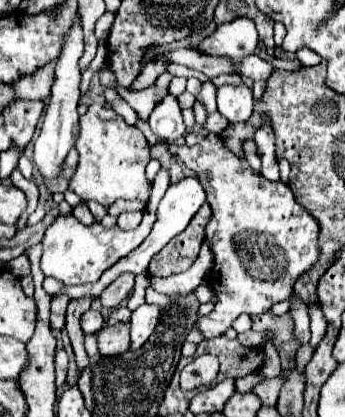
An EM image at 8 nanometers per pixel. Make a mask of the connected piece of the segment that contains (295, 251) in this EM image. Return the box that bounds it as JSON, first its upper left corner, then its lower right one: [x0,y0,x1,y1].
[168,134,319,340]

